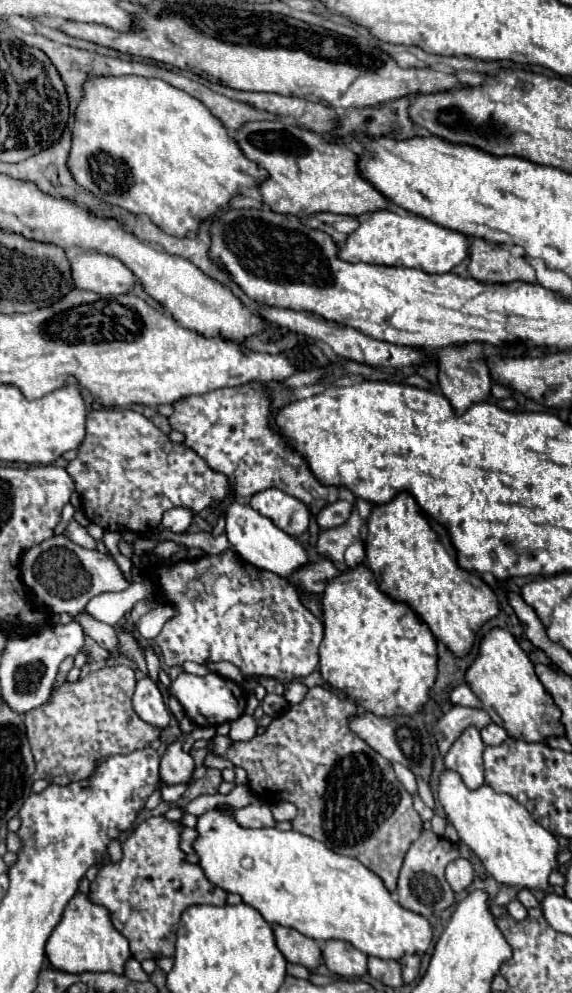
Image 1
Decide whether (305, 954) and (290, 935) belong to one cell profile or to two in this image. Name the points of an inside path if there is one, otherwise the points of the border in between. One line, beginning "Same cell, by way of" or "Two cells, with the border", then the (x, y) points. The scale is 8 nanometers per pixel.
Same cell, by way of (299, 943)

